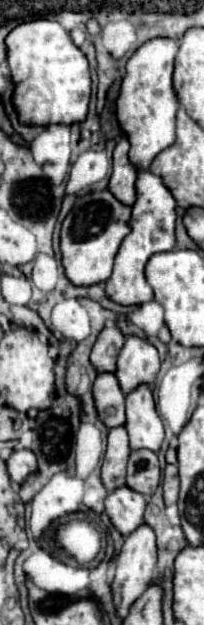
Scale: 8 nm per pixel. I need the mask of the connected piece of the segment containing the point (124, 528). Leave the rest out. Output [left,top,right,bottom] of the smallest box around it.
[106,486,146,538]

